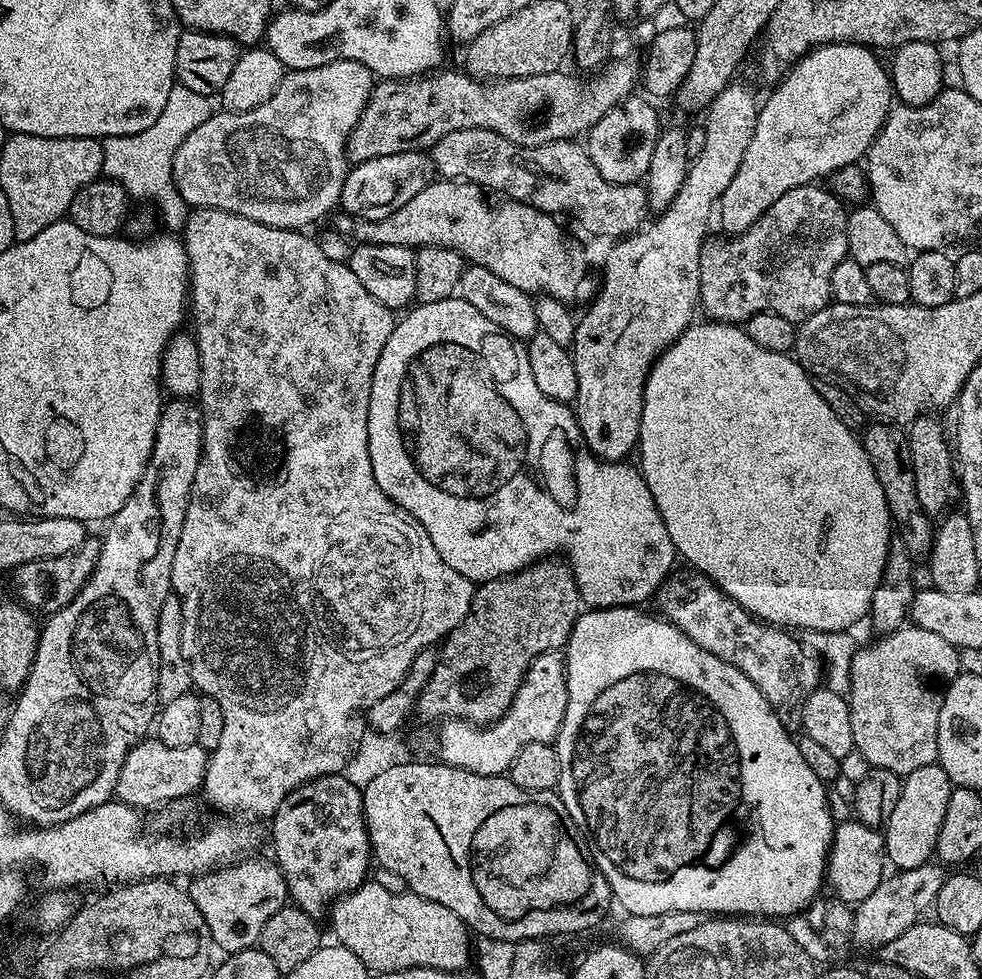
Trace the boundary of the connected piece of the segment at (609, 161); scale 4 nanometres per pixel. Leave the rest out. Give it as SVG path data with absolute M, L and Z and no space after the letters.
M633 94L613 106L586 133L586 149L590 161L594 162L602 178L612 184L640 184L643 181L662 131L662 124L656 121L656 108L652 105L655 103L639 95Z

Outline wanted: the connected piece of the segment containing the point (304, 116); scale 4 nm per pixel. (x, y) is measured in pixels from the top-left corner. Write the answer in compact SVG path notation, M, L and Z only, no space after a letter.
M335 60L326 66L314 66L310 70L285 71L282 82L278 82L278 90L274 90L274 94L270 94L270 98L266 98L266 102L262 102L262 106L254 106L254 110L246 110L245 112L217 111L209 120L202 122L202 126L198 126L198 130L191 132L186 137L186 142L182 142L182 146L178 146L178 154L174 154L174 166L172 167L172 177L178 194L182 194L189 209L226 210L230 214L242 214L242 218L254 218L254 222L262 222L266 226L295 228L297 230L307 229L307 224L322 219L332 207L335 209L339 205L342 186L348 177L350 167L350 161L346 155L348 135L350 130L354 130L354 126L370 98L373 87L372 71L357 60Z

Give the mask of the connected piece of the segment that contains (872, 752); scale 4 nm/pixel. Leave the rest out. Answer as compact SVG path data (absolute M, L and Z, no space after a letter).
M905 626L899 628L897 632L890 632L876 639L874 644L857 647L850 663L850 690L846 697L848 701L848 709L850 710L850 730L854 734L853 749L865 760L868 768L881 768L882 770L890 770L895 776L909 776L914 770L919 770L921 766L930 766L937 763L938 760L938 714L942 710L942 702L944 701L944 689L952 683L955 676L959 676L962 671L960 665L961 649L955 648L950 642L946 642L946 638L942 638L938 634L933 634L931 630L922 630L915 626Z

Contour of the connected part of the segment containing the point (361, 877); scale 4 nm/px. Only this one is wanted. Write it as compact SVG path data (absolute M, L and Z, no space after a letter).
M344 774L320 776L295 788L293 792L286 794L286 798L282 798L282 806L278 806L278 810L270 818L271 855L282 870L291 903L313 918L320 918L323 912L325 915L341 896L365 883L370 876L368 863L371 865L374 860L372 843L368 840L364 821L364 797L361 789L355 788L346 777Z

